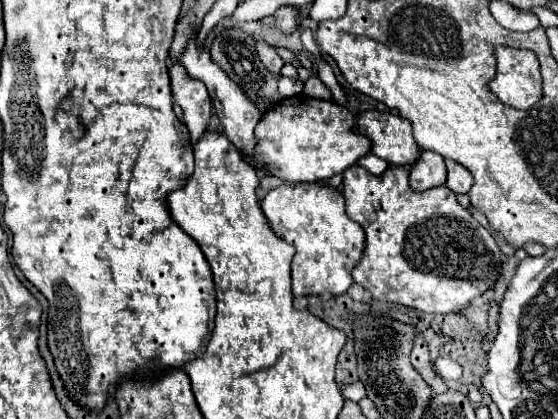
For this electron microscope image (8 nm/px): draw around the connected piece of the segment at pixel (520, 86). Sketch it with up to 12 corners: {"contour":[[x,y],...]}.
{"contour":[[497,46],[491,92],[511,108],[541,98],[531,50]]}

